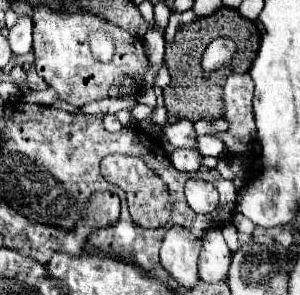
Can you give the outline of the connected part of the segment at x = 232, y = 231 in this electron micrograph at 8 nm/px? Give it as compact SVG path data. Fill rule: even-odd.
M227 224L222 227L222 234L232 253L238 251L241 245L238 242L238 231L233 224Z

